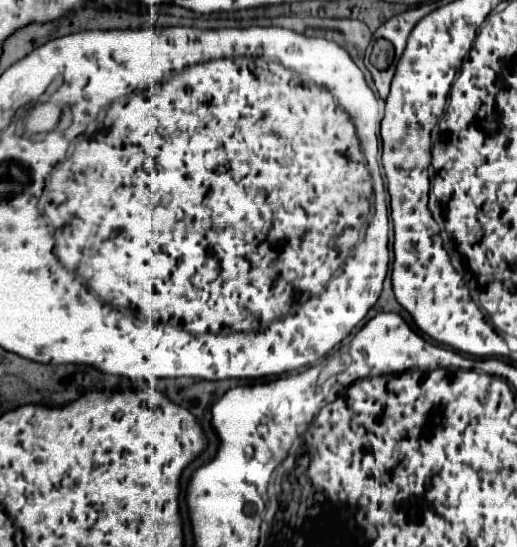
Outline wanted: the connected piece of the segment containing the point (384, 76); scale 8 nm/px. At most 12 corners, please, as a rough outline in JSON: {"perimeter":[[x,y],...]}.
{"perimeter":[[371,70],[375,88],[381,98],[387,98],[393,70]]}

